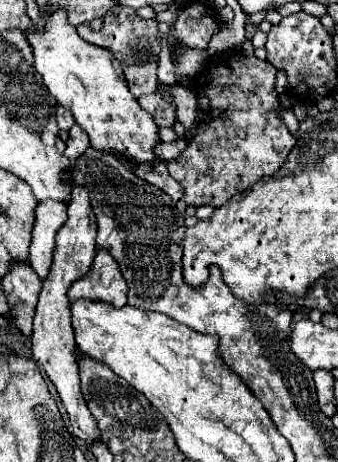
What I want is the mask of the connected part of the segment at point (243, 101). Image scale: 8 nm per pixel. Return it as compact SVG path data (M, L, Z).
M223 53L219 57L213 57L213 61L231 55L235 55L239 63L215 65L215 69L209 71L209 83L197 83L197 93L207 95L211 99L211 109L207 113L199 113L199 129L195 139L175 161L167 163L169 173L181 183L185 191L187 205L219 207L227 203L235 193L249 189L261 177L275 175L283 165L283 161L287 159L289 151L297 143L297 139L289 133L285 123L275 113L279 107L279 95L275 91L277 69L269 61L259 61L257 57L243 57L241 53Z

